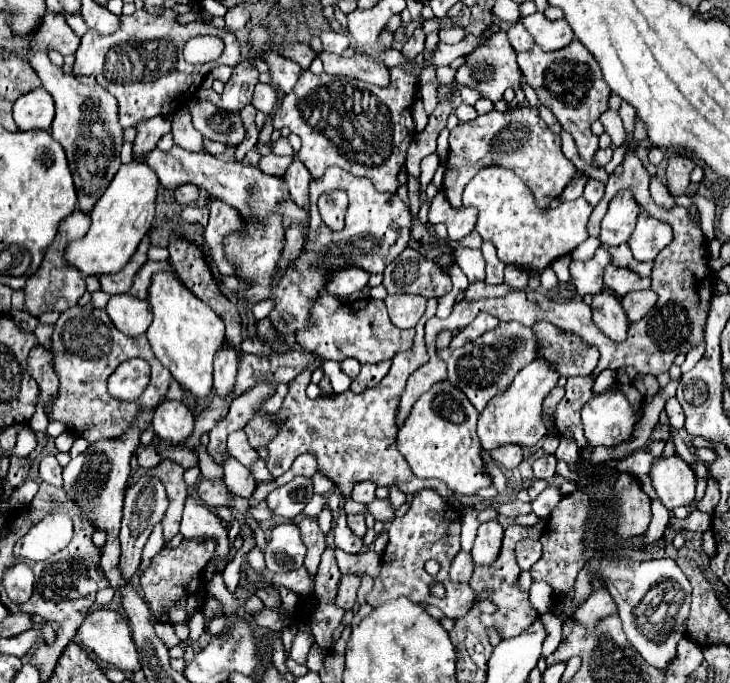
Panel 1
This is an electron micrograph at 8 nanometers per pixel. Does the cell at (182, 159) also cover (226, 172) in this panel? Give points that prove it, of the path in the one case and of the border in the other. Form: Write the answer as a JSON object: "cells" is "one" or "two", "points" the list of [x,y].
{"cells":"one","points":[[204,165]]}

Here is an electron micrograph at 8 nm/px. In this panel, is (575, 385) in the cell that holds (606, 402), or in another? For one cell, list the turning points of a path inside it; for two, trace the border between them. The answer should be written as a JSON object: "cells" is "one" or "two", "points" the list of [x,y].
{"cells":"two","points":[[585,448],[587,440],[582,428],[580,412],[585,403],[590,402],[591,397],[594,397],[594,394]]}

